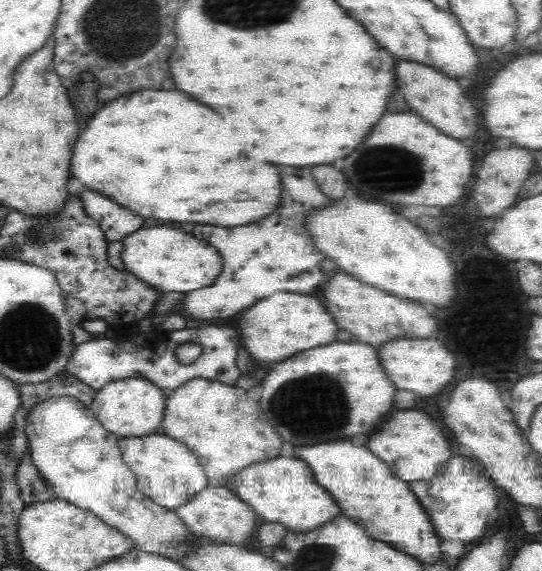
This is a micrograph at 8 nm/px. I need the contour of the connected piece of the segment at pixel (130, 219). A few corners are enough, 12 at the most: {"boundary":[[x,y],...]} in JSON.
{"boundary":[[84,190],[85,218],[109,242],[124,241],[143,219],[101,195]]}

